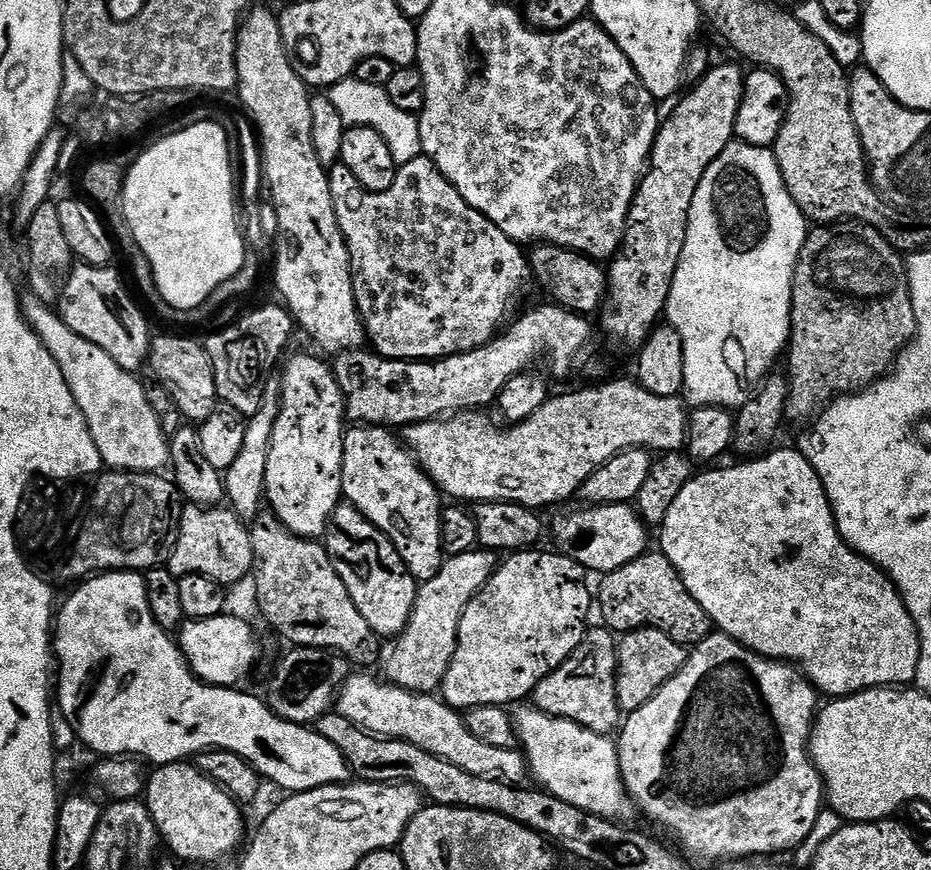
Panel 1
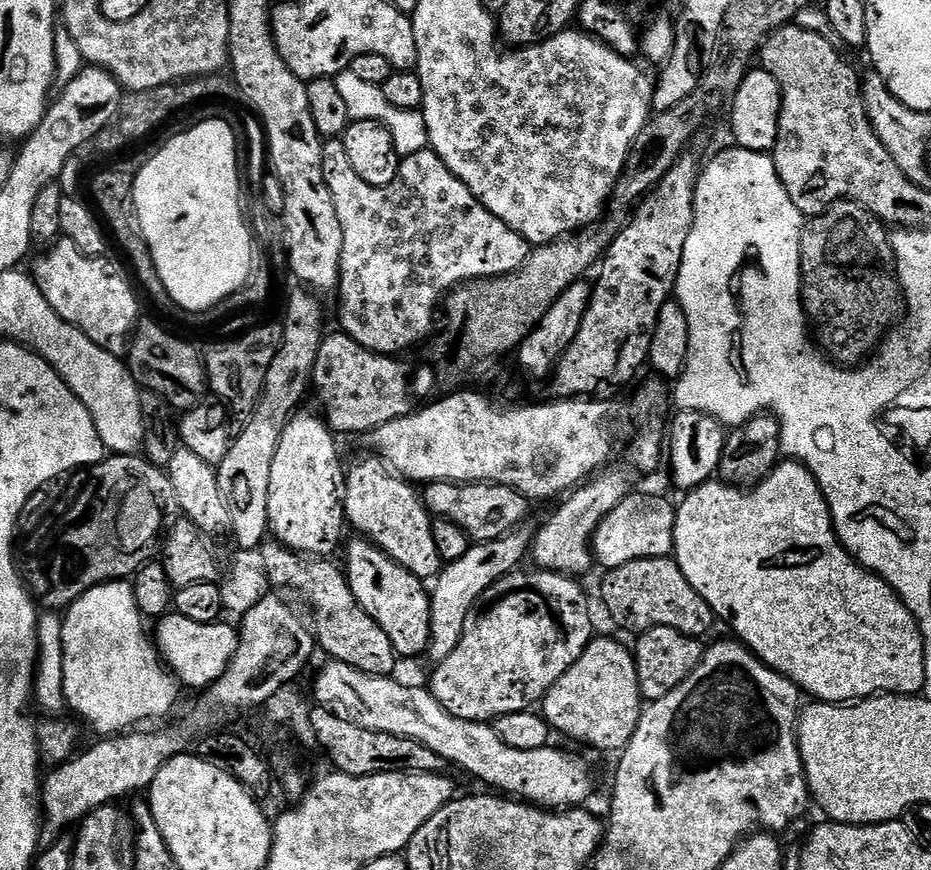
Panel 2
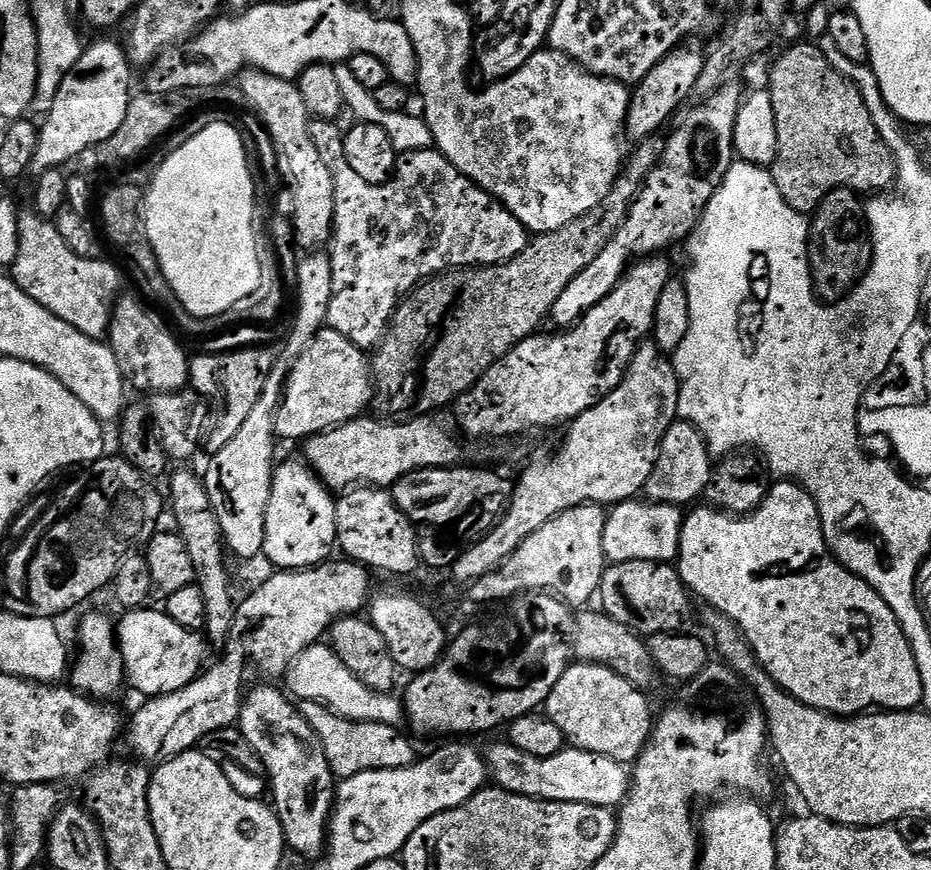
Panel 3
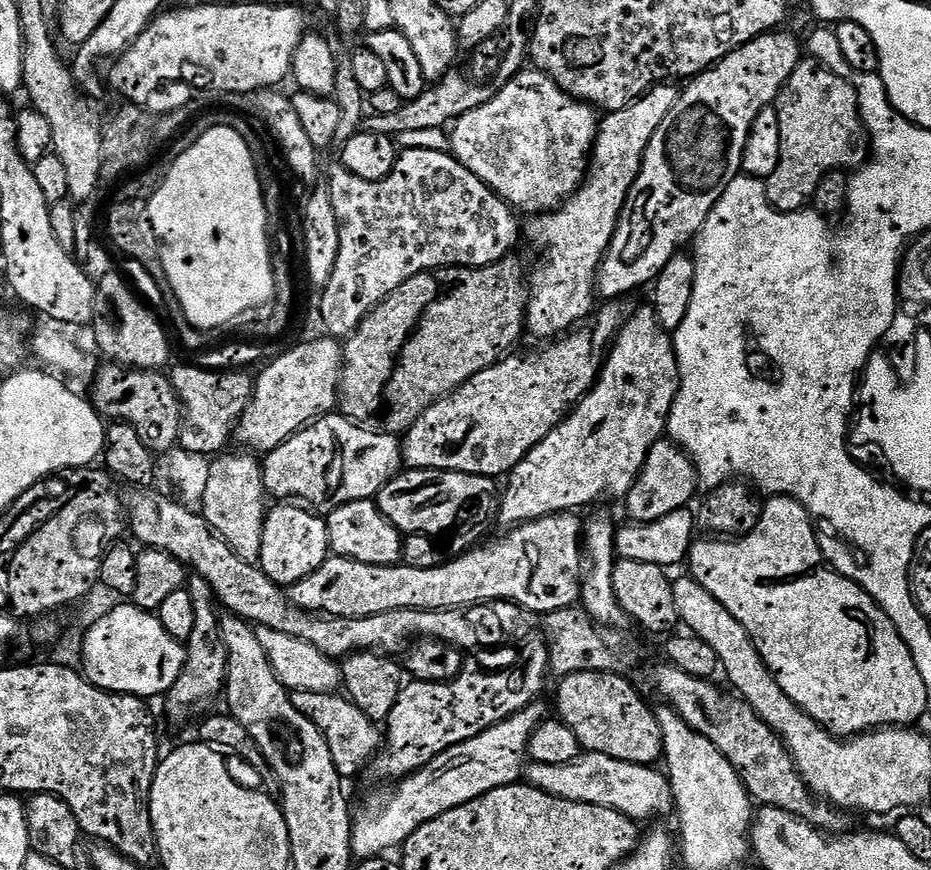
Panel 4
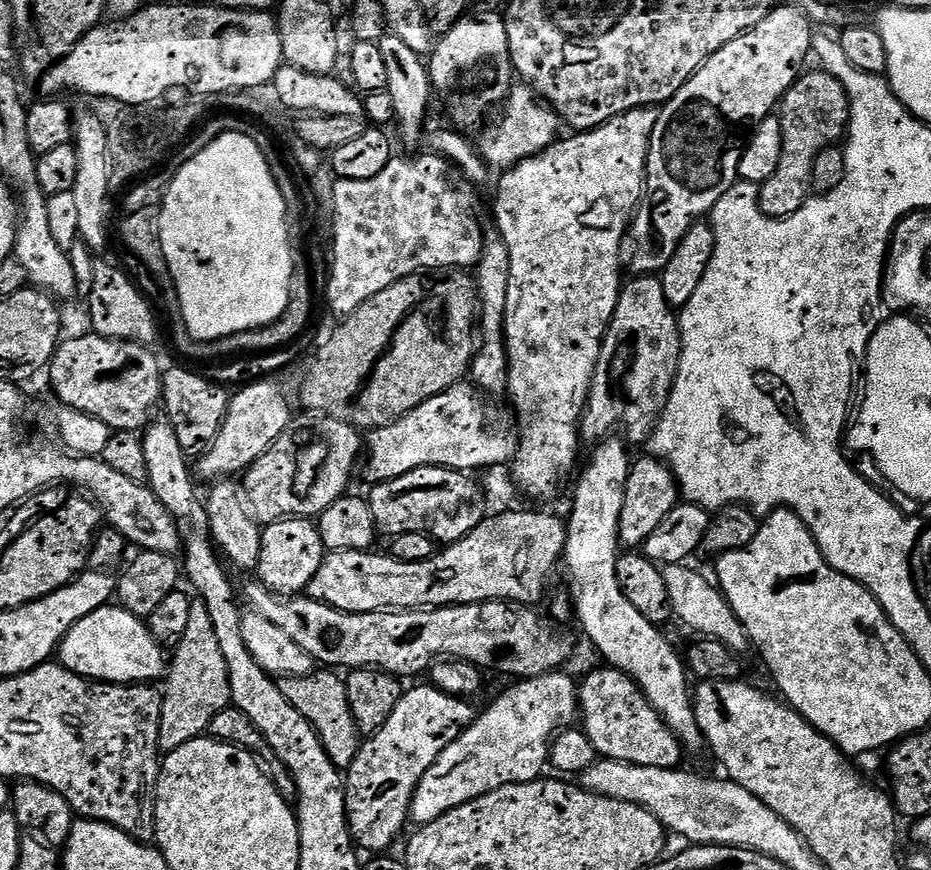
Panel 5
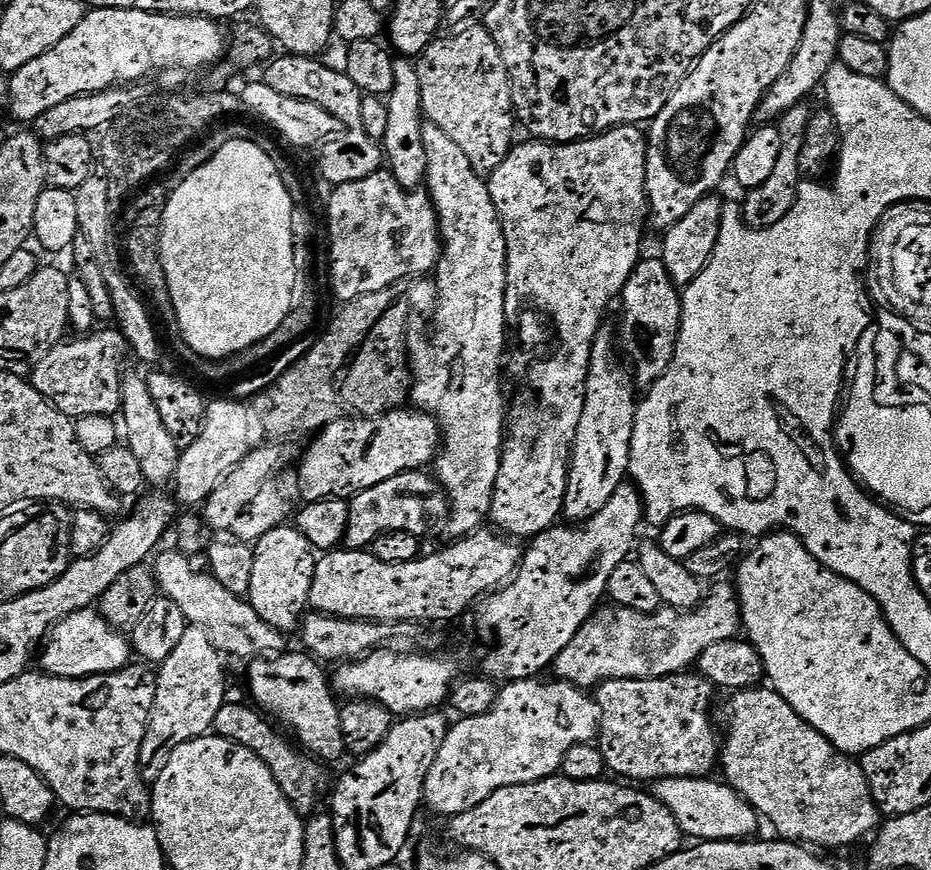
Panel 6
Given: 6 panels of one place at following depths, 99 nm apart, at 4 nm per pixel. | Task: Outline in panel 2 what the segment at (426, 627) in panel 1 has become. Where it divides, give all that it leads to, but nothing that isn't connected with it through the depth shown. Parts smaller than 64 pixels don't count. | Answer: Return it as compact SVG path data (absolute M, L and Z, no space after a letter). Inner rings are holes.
M509 534L499 538L491 538L485 544L473 543L462 558L445 563L440 575L435 577L430 588L430 624L427 658L432 662L444 660L454 654L454 646L464 633L464 623L470 613L481 603L483 592L491 593L499 580L517 571L519 562L526 556L526 544L519 540L519 535Z

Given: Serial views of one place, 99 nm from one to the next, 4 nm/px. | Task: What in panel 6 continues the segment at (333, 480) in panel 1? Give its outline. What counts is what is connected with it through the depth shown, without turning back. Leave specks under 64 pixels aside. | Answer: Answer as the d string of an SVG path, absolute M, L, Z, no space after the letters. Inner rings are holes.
M281 526L270 530L261 540L255 541L253 574L246 599L252 609L272 628L288 634L301 623L310 608L310 590L318 559L312 544L302 538L294 526Z

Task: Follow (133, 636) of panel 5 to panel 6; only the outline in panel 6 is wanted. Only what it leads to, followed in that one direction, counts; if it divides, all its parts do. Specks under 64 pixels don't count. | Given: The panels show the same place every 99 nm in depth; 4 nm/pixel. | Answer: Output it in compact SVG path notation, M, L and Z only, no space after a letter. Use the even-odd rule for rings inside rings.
M95 607L83 608L60 621L52 629L43 648L43 671L50 676L65 676L68 680L117 672L130 664L129 637L123 631L110 627Z

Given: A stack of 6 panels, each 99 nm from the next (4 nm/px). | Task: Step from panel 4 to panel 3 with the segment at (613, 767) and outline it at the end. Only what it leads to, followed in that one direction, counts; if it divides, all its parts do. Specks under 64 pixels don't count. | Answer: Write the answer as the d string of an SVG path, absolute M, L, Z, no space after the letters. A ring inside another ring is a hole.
M501 742L494 745L492 753L486 756L486 764L491 775L492 772L496 775L495 783L499 787L506 789L507 792L529 796L535 800L574 802L616 810L628 797L629 769L614 762L614 758L584 752L580 748L565 746L561 752L550 758L538 758L513 748L507 742Z

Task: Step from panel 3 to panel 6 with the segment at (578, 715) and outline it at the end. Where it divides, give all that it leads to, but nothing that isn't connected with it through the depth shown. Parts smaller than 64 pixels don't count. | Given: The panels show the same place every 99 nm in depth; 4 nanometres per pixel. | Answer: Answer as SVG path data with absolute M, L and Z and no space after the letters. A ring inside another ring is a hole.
M685 670L677 672L675 676L660 676L656 680L608 680L605 684L599 685L595 689L594 699L596 705L600 708L600 734L598 737L598 747L600 753L604 755L604 766L609 773L614 772L615 777L623 778L628 782L640 782L636 780L649 780L655 782L657 780L673 780L674 778L690 778L691 776L698 776L701 778L707 777L708 772L713 767L717 767L722 751L722 740L718 735L716 737L716 728L712 725L712 720L708 717L708 711L712 708L712 694L714 694L714 687L710 681L699 674L693 674L691 671Z

